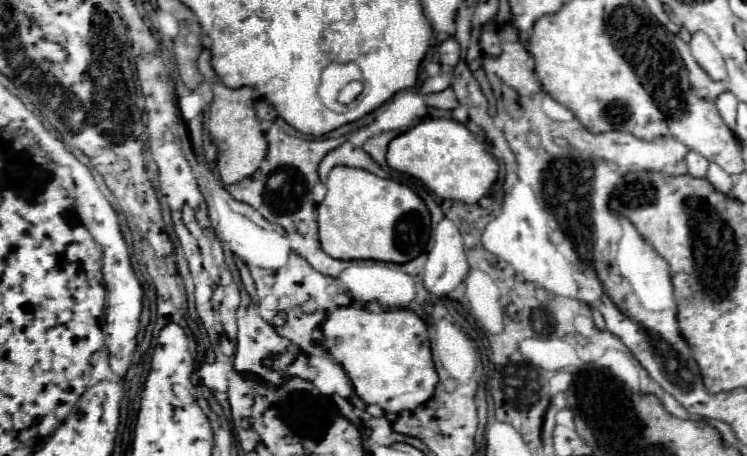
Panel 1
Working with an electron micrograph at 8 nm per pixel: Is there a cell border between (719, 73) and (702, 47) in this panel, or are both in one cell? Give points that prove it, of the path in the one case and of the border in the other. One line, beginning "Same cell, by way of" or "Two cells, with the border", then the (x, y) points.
Same cell, by way of (706, 61)

